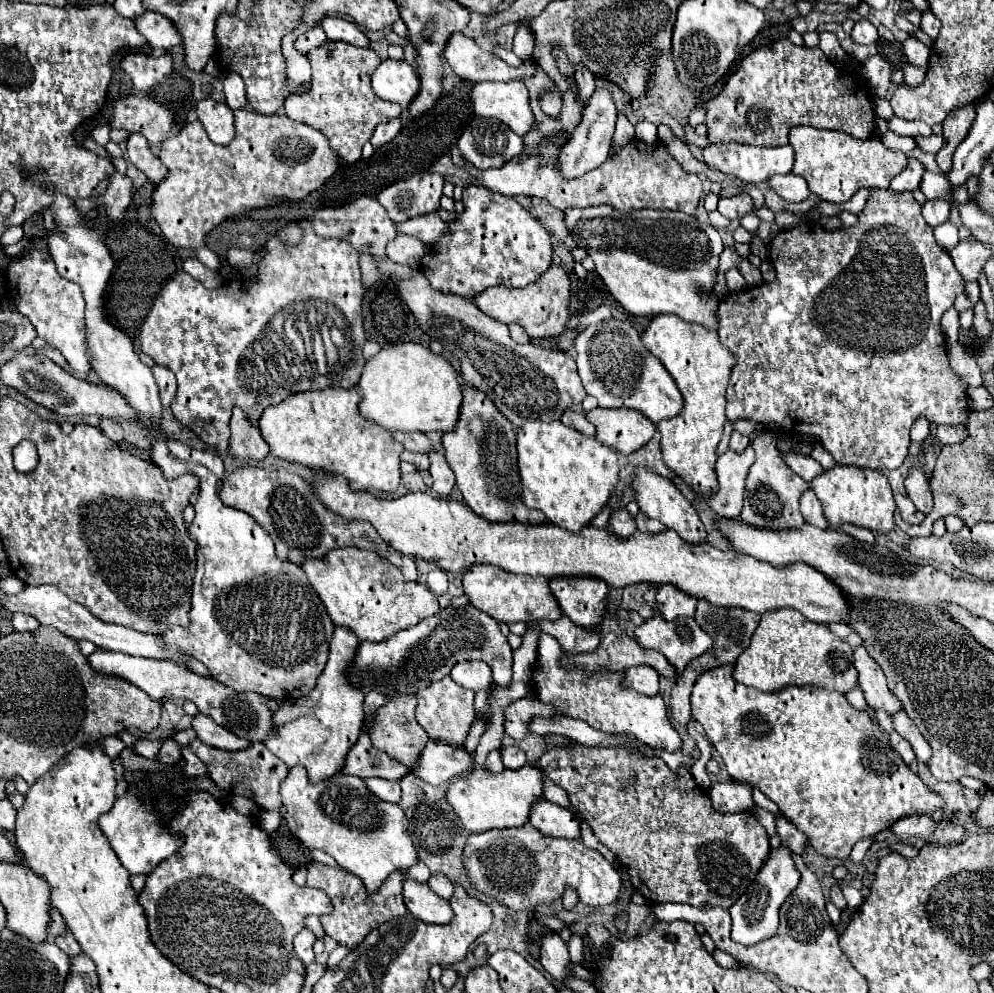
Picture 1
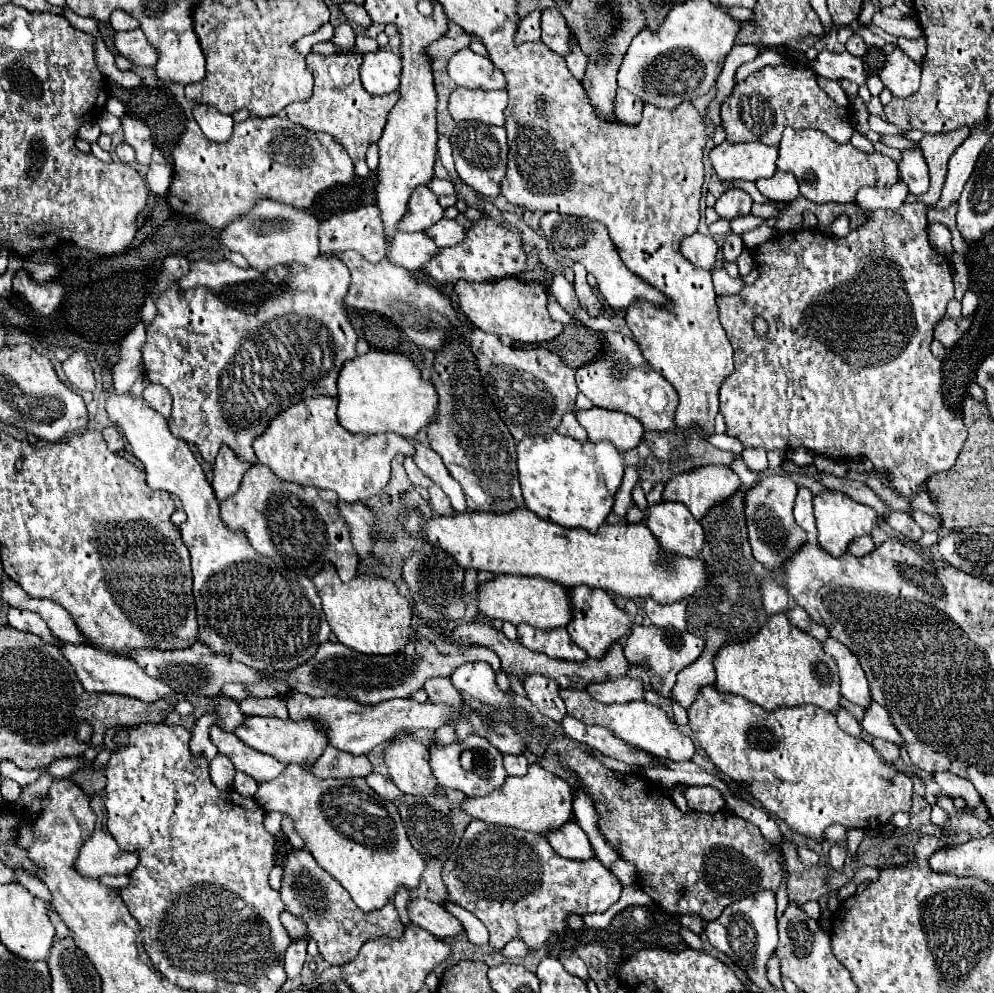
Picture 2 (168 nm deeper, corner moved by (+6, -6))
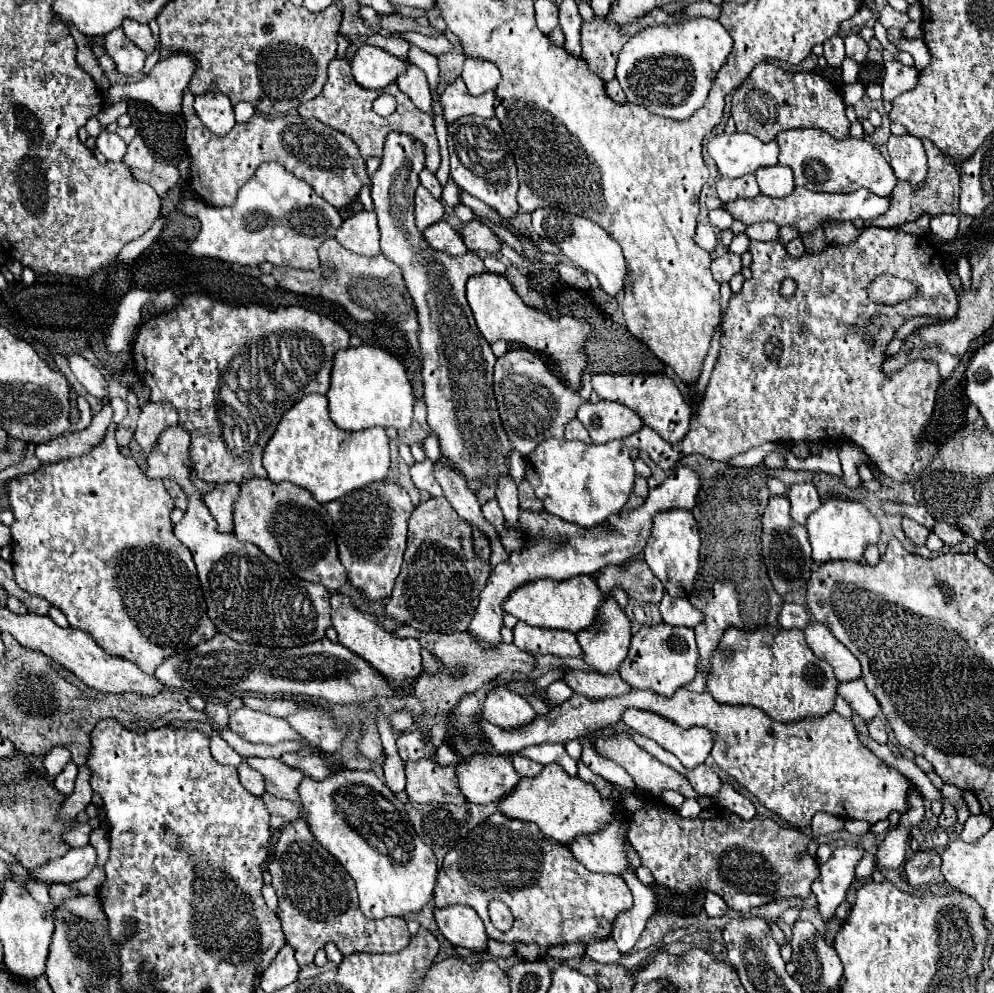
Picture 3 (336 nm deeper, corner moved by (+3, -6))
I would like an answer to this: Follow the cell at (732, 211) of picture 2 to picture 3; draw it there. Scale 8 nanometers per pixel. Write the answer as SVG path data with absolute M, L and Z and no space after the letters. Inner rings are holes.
M747 174L741 178L719 178L717 194L721 202L731 202L735 198L755 198L759 194L759 186L755 184L755 176Z

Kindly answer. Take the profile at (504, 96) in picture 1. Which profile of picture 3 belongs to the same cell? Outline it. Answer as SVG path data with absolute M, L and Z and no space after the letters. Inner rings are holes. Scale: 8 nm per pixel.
M455 78L445 86L445 90L439 96L439 102L441 102L443 116L447 122L453 122L453 120L467 116L467 114L475 114L481 118L493 118L495 116L495 112L493 112L495 92L471 96L461 78Z

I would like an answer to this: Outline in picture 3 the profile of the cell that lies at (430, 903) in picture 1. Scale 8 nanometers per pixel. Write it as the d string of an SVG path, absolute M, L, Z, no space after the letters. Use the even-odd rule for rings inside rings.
M455 904L447 908L435 908L435 920L439 924L441 934L453 944L461 948L469 948L477 954L487 952L487 932L485 924L471 906Z

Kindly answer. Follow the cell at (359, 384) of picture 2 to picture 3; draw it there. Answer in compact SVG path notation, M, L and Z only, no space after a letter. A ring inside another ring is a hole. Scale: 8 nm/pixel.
M357 346L335 352L331 386L327 392L331 420L341 430L365 430L371 426L393 426L405 430L413 420L413 390L403 364L375 346Z

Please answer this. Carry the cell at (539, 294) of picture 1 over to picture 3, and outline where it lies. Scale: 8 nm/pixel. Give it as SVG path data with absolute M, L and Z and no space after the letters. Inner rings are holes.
M483 272L479 276L473 276L467 282L467 302L473 310L475 322L483 334L483 338L493 344L497 340L505 342L517 342L525 344L529 350L543 354L555 364L563 364L561 380L571 386L581 386L581 374L587 366L587 354L585 354L585 342L587 338L593 338L593 326L587 320L575 318L575 316L559 316L551 318L547 312L535 310L527 306L513 286L507 282L505 276Z

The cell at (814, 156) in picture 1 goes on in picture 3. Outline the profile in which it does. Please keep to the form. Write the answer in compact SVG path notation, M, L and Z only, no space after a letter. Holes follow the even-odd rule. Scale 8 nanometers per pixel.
M799 128L781 132L775 138L779 146L779 164L785 164L793 170L793 178L797 186L811 188L815 192L855 192L859 188L867 188L879 196L889 196L897 178L889 162L881 156L881 152L871 146L867 140L847 138L847 140L831 140L823 136L823 132L813 128Z

